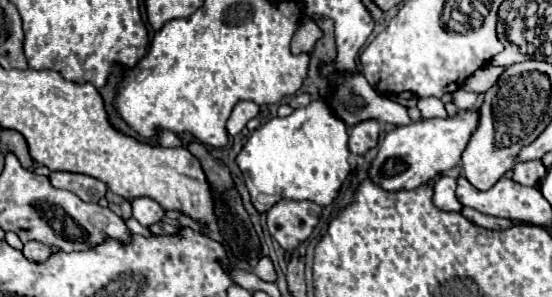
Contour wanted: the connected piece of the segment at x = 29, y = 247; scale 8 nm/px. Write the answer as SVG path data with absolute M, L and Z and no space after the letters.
M28 241L26 245L24 245L24 249L22 249L22 253L24 253L24 257L28 259L28 261L46 261L48 257L50 257L50 247L48 245L42 245L42 243L38 243L38 241Z

